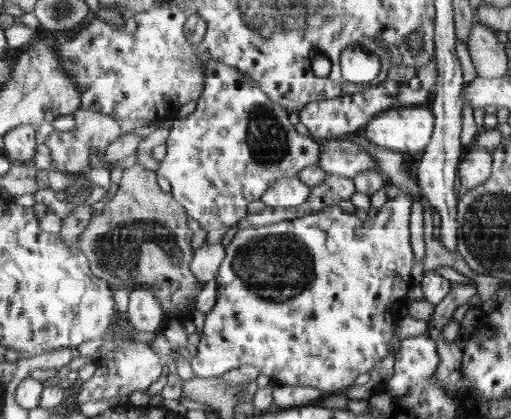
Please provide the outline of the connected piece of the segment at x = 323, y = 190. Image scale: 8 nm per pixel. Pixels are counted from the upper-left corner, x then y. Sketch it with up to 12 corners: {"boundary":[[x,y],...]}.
{"boundary":[[331,174],[311,189],[306,204],[295,207],[296,218],[349,201],[354,179]]}

